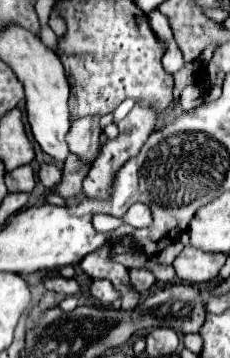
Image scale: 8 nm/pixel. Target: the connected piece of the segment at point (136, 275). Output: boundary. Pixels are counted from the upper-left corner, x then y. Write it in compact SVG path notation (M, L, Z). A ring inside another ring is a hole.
M148 269L129 270L131 284L139 292L147 291L156 282L152 272Z

